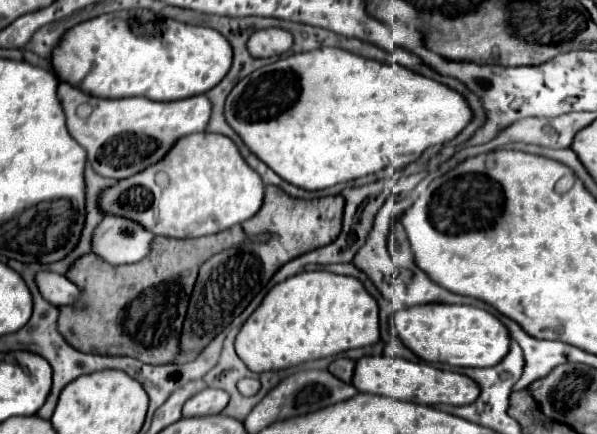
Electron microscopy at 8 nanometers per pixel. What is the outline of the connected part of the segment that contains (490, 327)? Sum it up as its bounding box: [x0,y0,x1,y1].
[393,303,509,367]

